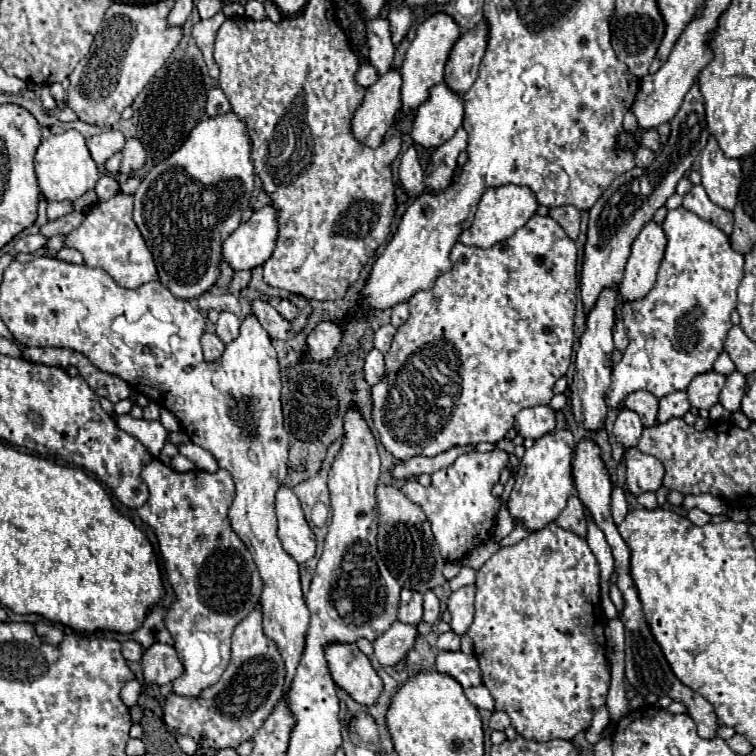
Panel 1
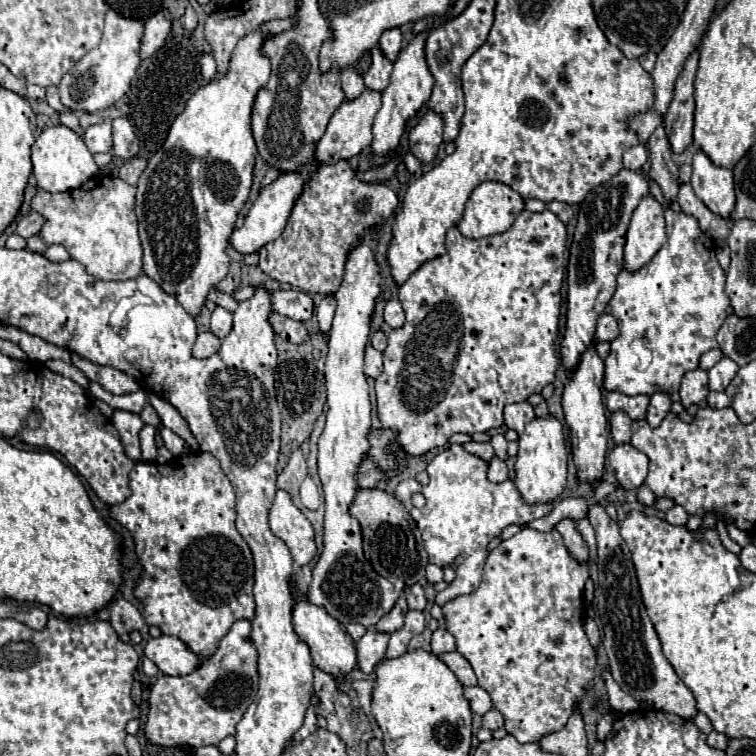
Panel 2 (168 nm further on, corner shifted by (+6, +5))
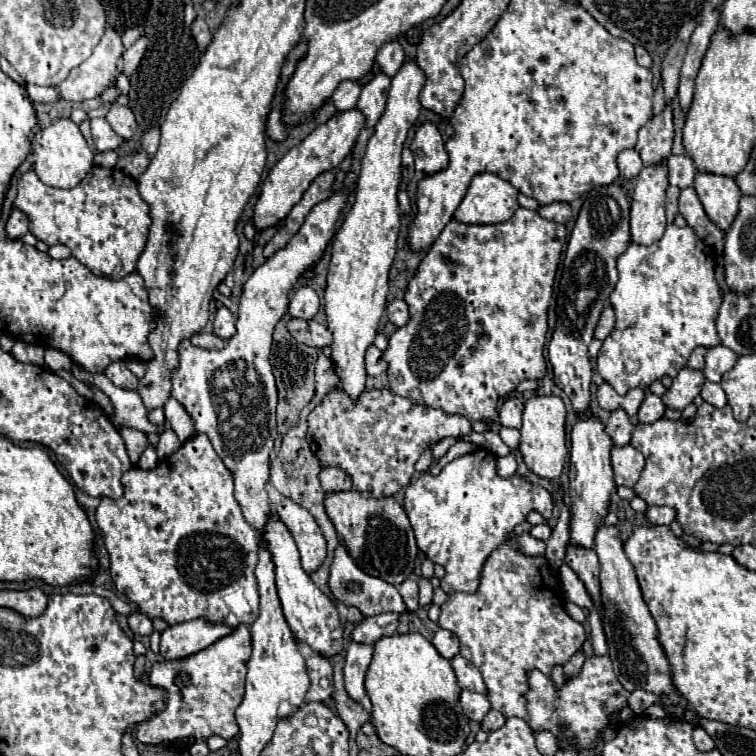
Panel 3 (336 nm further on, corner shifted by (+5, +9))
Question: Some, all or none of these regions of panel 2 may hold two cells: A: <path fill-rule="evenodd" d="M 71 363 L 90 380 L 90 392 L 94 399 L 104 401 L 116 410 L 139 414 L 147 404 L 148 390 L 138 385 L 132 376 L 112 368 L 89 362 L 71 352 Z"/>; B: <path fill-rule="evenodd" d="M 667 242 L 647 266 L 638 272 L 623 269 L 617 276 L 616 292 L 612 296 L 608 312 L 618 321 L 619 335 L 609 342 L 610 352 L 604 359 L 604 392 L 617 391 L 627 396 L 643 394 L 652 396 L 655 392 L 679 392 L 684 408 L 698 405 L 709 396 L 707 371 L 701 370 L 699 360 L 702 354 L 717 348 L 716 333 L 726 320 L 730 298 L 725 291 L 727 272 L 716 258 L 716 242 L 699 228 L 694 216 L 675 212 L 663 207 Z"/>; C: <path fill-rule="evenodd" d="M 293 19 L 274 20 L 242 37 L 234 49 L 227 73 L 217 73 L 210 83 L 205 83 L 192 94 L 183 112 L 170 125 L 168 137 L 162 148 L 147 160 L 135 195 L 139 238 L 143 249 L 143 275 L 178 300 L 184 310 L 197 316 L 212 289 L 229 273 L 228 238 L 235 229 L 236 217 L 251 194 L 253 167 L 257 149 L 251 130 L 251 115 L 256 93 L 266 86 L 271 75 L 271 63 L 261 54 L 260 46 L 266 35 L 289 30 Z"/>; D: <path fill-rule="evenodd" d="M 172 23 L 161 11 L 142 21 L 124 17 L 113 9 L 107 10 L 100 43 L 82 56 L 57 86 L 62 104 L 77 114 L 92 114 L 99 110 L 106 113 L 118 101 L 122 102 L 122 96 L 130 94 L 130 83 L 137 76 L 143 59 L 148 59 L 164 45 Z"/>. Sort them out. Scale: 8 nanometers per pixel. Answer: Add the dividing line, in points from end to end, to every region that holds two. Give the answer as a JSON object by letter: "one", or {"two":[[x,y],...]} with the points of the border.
{"A":{"two":[[91,383],[98,383],[107,391],[116,394],[129,393],[140,386]]},"B":{"two":[[698,367],[690,369],[681,378],[679,391]]},"C":"one","D":{"two":[[145,21],[141,46],[138,49],[139,54],[143,58]]}}

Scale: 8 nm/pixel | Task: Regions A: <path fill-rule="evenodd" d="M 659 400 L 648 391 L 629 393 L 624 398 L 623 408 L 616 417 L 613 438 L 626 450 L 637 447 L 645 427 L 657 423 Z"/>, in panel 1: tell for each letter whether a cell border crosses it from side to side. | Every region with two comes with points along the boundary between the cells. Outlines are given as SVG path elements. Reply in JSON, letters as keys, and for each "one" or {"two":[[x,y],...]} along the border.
{"A":{"two":[[623,408],[633,410],[639,416],[639,420],[644,427]]}}

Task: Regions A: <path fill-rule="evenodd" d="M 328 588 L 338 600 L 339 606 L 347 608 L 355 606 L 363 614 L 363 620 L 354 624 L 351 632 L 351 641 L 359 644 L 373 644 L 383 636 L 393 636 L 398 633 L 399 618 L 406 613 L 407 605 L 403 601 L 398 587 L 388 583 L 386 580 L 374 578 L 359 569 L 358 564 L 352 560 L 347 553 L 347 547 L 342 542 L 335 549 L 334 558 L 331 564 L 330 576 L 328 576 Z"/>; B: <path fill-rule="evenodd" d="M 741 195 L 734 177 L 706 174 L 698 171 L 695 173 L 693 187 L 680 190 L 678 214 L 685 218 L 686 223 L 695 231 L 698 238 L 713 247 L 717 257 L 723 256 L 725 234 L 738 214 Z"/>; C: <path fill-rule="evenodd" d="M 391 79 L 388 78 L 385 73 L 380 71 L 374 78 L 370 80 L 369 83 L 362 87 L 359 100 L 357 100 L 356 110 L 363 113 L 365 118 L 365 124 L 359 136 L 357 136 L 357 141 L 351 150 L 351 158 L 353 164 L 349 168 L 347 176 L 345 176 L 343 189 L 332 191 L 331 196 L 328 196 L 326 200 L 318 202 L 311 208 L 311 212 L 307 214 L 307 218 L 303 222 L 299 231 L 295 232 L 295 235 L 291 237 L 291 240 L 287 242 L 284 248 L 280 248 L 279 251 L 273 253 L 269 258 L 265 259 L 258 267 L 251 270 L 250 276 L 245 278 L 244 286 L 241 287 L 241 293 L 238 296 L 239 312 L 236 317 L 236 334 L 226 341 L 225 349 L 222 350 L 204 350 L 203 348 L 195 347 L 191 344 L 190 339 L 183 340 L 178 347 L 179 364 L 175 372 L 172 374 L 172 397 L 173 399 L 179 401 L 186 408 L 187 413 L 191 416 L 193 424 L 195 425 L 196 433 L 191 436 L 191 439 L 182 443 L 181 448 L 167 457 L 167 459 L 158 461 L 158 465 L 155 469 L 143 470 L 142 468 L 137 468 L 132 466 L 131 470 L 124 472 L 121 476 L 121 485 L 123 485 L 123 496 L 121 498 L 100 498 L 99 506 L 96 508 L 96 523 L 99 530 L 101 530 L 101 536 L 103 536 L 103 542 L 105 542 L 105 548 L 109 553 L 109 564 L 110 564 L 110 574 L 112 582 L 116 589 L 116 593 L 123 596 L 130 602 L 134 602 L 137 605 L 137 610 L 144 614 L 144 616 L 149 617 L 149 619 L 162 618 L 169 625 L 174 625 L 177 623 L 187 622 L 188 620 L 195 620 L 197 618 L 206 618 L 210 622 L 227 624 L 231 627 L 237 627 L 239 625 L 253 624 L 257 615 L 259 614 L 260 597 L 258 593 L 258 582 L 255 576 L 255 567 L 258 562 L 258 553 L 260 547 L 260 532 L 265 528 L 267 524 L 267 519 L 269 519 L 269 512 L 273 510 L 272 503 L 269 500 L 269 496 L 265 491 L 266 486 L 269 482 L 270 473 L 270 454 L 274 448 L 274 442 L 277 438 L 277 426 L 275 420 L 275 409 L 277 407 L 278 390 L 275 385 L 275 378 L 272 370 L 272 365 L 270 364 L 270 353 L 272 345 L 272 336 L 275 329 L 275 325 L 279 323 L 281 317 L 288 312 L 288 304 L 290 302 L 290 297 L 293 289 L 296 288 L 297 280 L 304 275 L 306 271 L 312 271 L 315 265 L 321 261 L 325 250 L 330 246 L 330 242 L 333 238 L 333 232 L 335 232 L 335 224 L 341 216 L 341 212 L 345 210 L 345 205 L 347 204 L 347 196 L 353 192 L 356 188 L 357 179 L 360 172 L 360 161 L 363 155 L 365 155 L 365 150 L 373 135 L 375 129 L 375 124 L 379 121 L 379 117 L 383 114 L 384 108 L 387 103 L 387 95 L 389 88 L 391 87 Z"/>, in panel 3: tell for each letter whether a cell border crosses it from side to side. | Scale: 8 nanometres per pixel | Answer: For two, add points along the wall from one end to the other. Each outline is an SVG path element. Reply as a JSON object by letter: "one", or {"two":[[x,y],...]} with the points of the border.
{"A":{"two":[[399,615],[396,612],[389,611],[363,617]]},"B":{"two":[[694,187],[704,213],[725,233]]},"C":{"two":[[196,433],[206,435],[214,451],[230,471],[234,498],[242,516],[259,532]]}}

